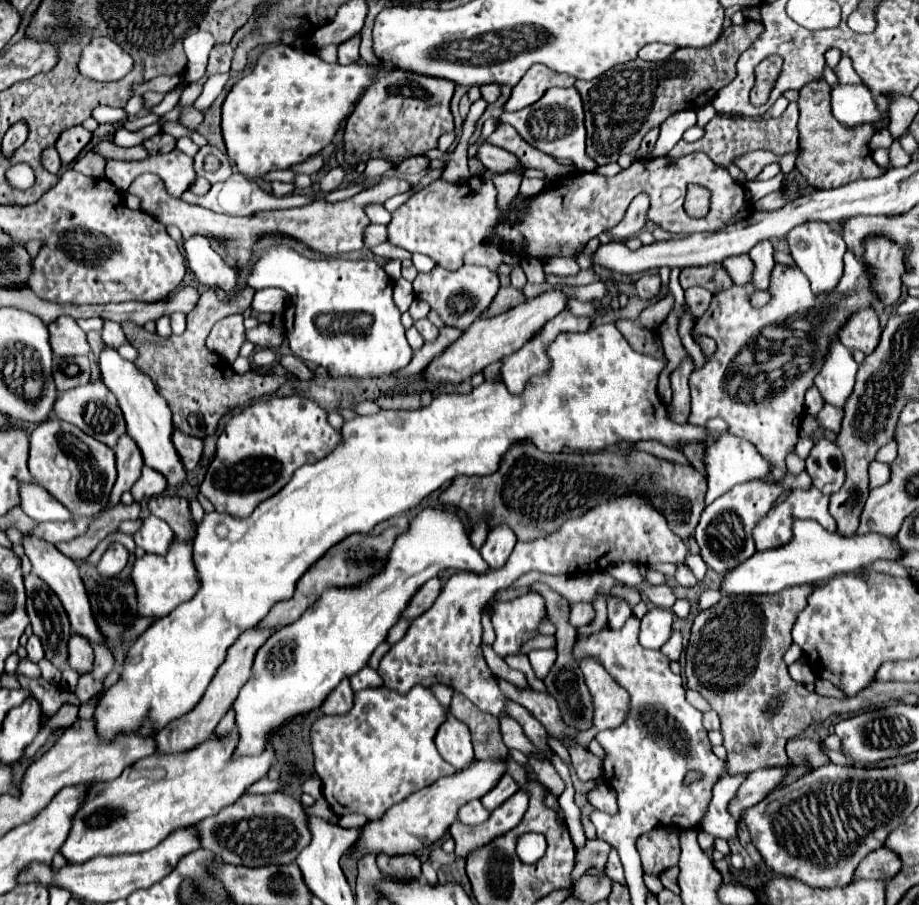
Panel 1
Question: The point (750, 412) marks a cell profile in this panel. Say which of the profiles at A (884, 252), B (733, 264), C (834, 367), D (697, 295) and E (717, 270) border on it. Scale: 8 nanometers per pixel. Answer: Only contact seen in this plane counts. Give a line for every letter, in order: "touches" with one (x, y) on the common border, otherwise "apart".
A: touches (872, 280)
B: touches (742, 284)
C: touches (824, 360)
D: touches (706, 310)
E: touches (723, 290)

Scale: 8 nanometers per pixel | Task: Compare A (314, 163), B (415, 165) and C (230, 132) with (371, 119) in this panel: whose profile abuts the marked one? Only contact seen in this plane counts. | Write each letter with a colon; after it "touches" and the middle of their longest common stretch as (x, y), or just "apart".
A: apart
B: touches (408, 157)
C: touches (362, 94)

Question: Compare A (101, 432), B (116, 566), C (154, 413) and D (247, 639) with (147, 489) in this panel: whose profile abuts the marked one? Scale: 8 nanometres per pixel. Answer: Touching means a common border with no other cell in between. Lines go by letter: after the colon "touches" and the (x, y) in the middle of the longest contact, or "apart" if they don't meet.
A: apart
B: apart
C: touches (160, 473)
D: apart

